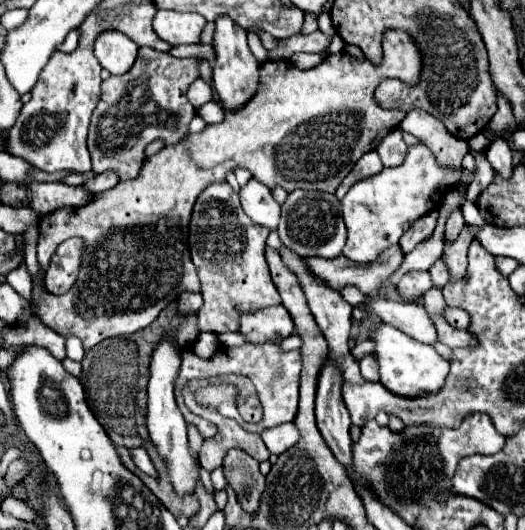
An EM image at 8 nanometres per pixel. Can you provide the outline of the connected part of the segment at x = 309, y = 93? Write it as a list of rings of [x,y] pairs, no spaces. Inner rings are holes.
[[[386,31],[386,33],[384,33],[384,41],[382,41],[382,51],[384,51],[384,57],[382,57],[382,63],[380,63],[380,65],[372,65],[372,63],[366,61],[366,59],[364,59],[364,61],[358,61],[358,59],[354,59],[354,57],[350,57],[350,55],[346,55],[346,53],[328,55],[320,65],[316,65],[316,67],[312,67],[312,69],[304,69],[304,71],[298,69],[298,67],[292,67],[292,65],[288,67],[288,61],[264,61],[264,63],[260,65],[260,83],[258,83],[256,95],[254,95],[248,103],[244,103],[244,107],[240,107],[238,111],[226,111],[226,117],[224,117],[222,123],[210,123],[210,125],[206,125],[204,131],[200,131],[200,133],[190,133],[184,141],[180,141],[180,143],[176,143],[176,145],[166,145],[160,153],[156,153],[156,155],[152,155],[150,159],[144,161],[144,165],[142,165],[138,177],[134,177],[132,181],[118,183],[116,187],[112,187],[112,189],[108,189],[108,191],[104,191],[104,193],[92,197],[92,201],[90,201],[88,205],[82,205],[82,207],[76,207],[76,209],[64,207],[64,209],[56,209],[56,211],[50,211],[50,213],[46,213],[46,215],[40,215],[38,222],[38,263],[40,263],[40,269],[46,271],[46,269],[48,269],[48,263],[50,263],[50,257],[54,255],[56,247],[58,247],[64,239],[74,237],[74,235],[88,239],[88,267],[82,267],[82,269],[80,269],[78,281],[74,283],[72,291],[68,291],[68,293],[64,293],[64,295],[52,295],[52,293],[46,291],[44,283],[34,281],[32,303],[34,303],[34,307],[36,307],[38,319],[40,319],[46,327],[50,327],[52,331],[56,331],[56,333],[62,335],[62,337],[76,335],[76,337],[84,343],[84,349],[90,351],[96,343],[100,343],[100,341],[104,341],[104,339],[108,339],[108,337],[126,335],[126,333],[140,331],[140,329],[148,327],[148,325],[158,317],[158,313],[160,313],[166,305],[170,305],[172,301],[176,301],[176,297],[180,295],[180,281],[182,281],[182,291],[200,291],[200,281],[198,281],[198,277],[196,277],[196,267],[194,267],[192,261],[190,261],[190,249],[188,249],[188,225],[190,225],[190,215],[192,215],[196,197],[198,197],[208,185],[212,185],[212,183],[216,183],[216,181],[226,181],[226,175],[228,175],[230,171],[234,171],[236,167],[248,169],[256,181],[264,183],[264,185],[270,187],[270,189],[274,189],[276,185],[280,185],[280,187],[284,187],[288,193],[292,193],[294,189],[318,189],[318,191],[334,193],[336,187],[340,185],[340,181],[350,173],[352,165],[354,165],[364,153],[374,151],[376,145],[378,145],[378,141],[380,141],[384,135],[388,135],[388,133],[404,119],[404,113],[402,113],[402,111],[386,111],[386,109],[382,109],[382,107],[378,107],[378,105],[374,103],[372,93],[374,93],[376,85],[378,85],[382,79],[386,79],[386,77],[396,77],[396,79],[402,79],[404,83],[412,83],[412,85],[418,81],[418,75],[420,75],[420,53],[418,53],[416,43],[412,41],[412,37],[410,37],[408,33],[404,33],[404,31]],[[100,245],[104,245],[104,279],[96,279],[96,277],[92,275],[92,271],[94,271],[94,267],[96,267],[96,259],[98,259],[98,257],[96,257],[96,251],[100,249]],[[86,281],[88,281],[88,293],[80,293],[80,291],[84,289],[84,283],[86,283]]]

